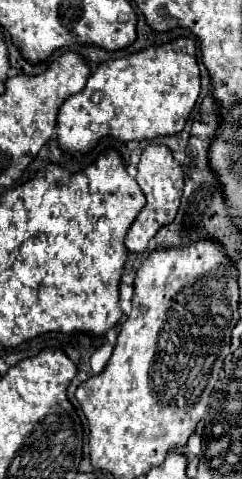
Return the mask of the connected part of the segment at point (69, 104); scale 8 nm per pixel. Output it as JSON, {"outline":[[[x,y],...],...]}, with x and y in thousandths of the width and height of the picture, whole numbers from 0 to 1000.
{"outline":[[[744,77],[661,98],[612,98],[504,123],[455,123],[405,136],[331,194],[248,219],[231,294],[281,324],[355,324],[421,286],[537,299],[727,282],[760,269],[818,194],[826,148],[802,81],[785,77]]]}

